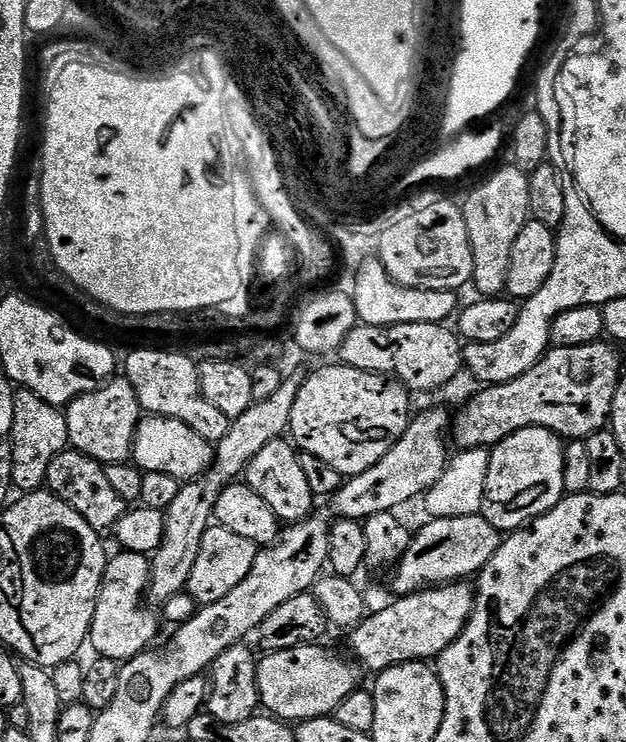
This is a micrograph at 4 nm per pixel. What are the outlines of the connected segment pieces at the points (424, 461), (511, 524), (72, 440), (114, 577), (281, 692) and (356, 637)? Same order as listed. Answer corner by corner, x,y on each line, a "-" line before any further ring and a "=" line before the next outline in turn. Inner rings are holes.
428,408
419,412
409,419
402,438
390,446
388,453
377,464
362,474
347,477
336,489
331,500
337,517
363,522
374,514
396,512
411,500
419,501
434,486
434,482
438,482
450,459
450,412
444,408
=
523,428
512,432
489,451
490,466
484,491
482,514
501,534
523,528
549,512
563,500
565,441
545,428
=
120,374
108,380
98,390
90,390
74,398
63,409
68,431
68,443
75,451
94,458
98,463
127,464
132,458
132,443
142,419
142,409
134,386
=
117,551
109,559
104,577
102,578
102,586
98,594
98,602
94,610
94,618
92,619
92,631
90,633
90,648
96,651
97,657
105,660
114,660
123,662
132,660
139,652
145,651
149,647
148,644
156,636
156,631
159,630
160,624
156,621
156,616
151,607
146,606
146,593
148,591
148,579
152,573
152,566
149,557
142,552
125,552
=
319,643
303,644
294,646
294,650
278,650
259,657
258,694
265,713
285,722
331,717
336,707
357,691
357,665
347,664
338,653
320,647
=
457,582
442,584
434,588
424,588
420,592
411,592
408,596
393,599
393,604
386,605
381,612
376,612
373,616
371,613
351,629
352,652
357,656
355,659
361,665
364,663
372,674
385,672
387,668
393,668
399,664
435,661
444,653
446,646
450,646
456,641
458,634
462,634
472,613
472,608
476,605
476,593
473,585
470,585
471,583
468,582

